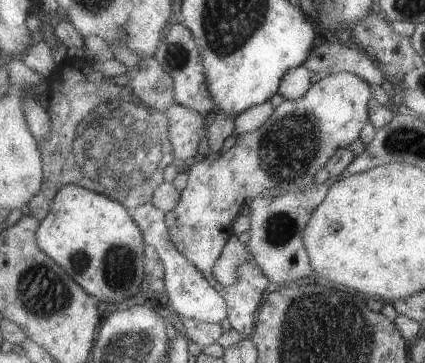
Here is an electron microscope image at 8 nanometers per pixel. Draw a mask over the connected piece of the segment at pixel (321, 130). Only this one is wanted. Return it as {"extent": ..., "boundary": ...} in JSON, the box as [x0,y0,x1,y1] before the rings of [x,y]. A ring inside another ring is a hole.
{"extent":[166,71,371,337],"boundary":[[[341,71],[331,73],[311,85],[309,92],[300,99],[284,99],[273,111],[270,119],[258,129],[247,134],[240,134],[235,144],[226,152],[217,156],[207,156],[193,164],[189,171],[188,182],[182,190],[182,199],[175,210],[166,213],[172,241],[175,246],[188,256],[204,273],[207,280],[222,293],[228,304],[228,319],[232,328],[249,337],[254,333],[258,321],[259,306],[263,302],[265,290],[269,288],[270,278],[259,268],[254,260],[243,264],[237,270],[237,282],[225,286],[214,275],[214,266],[221,258],[225,245],[233,236],[233,222],[239,216],[243,204],[249,204],[255,197],[270,198],[283,196],[285,193],[303,192],[315,180],[317,172],[325,168],[329,159],[338,148],[349,147],[361,136],[361,130],[370,122],[369,102],[371,102],[370,84],[358,74]]]}

